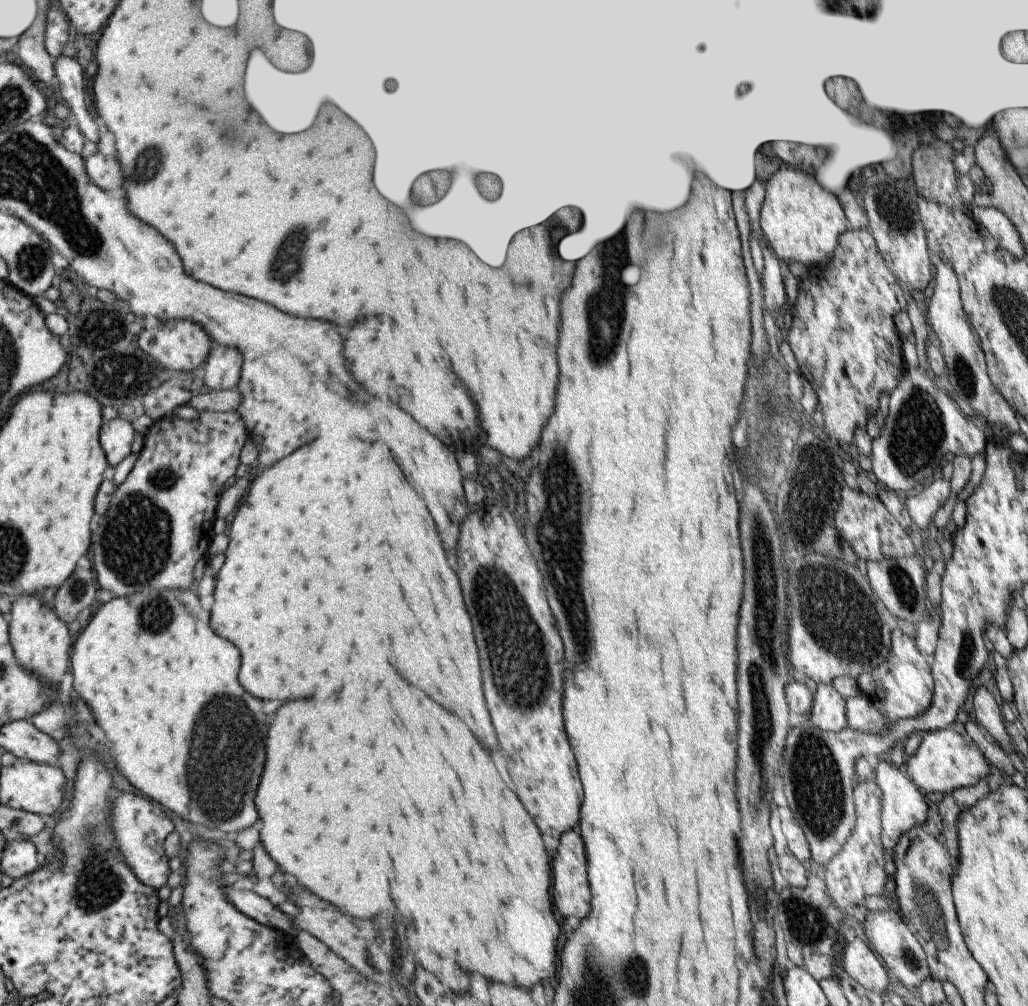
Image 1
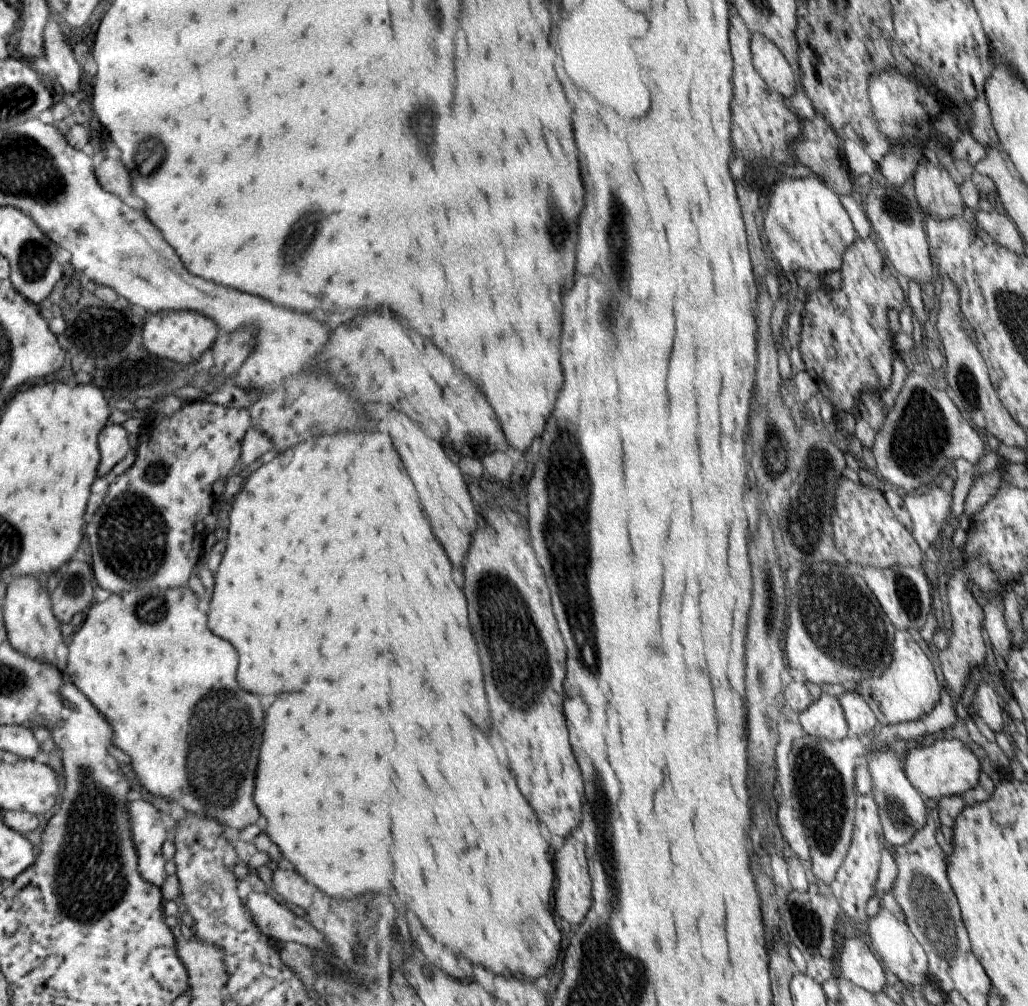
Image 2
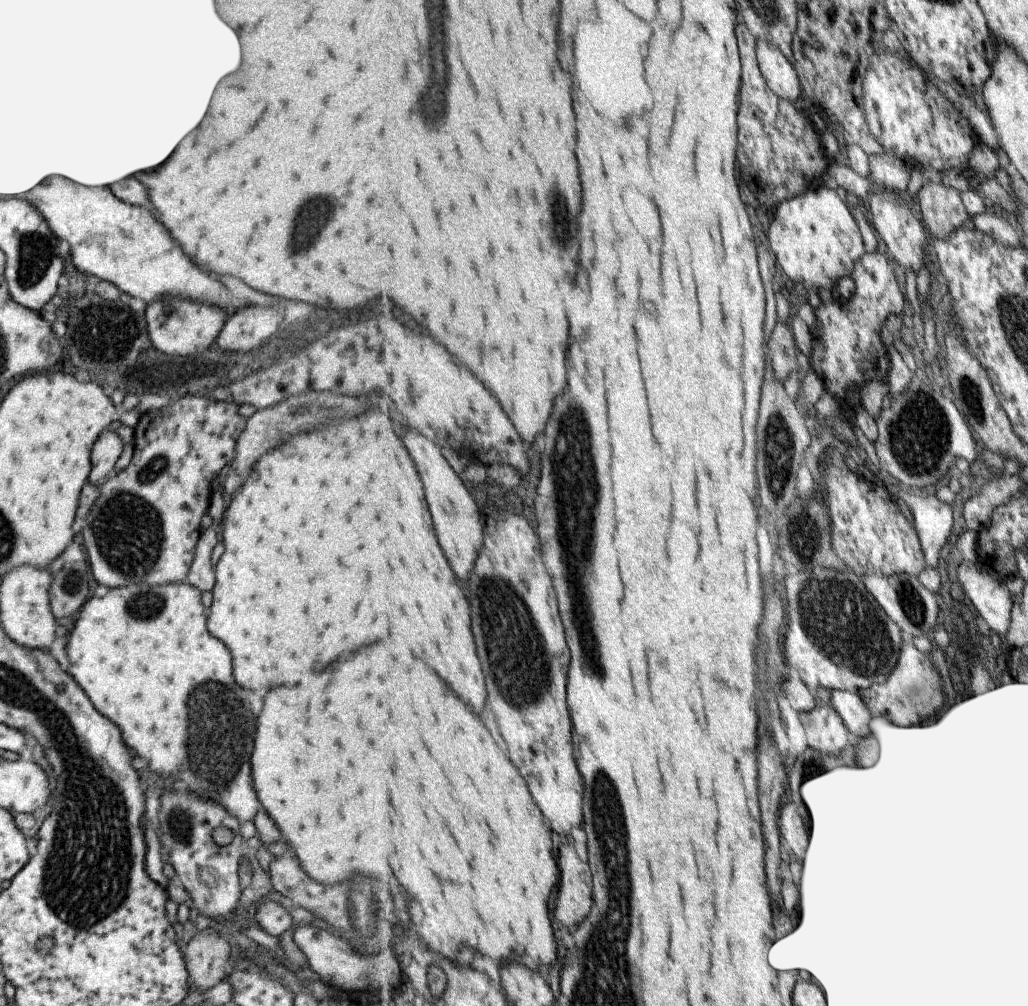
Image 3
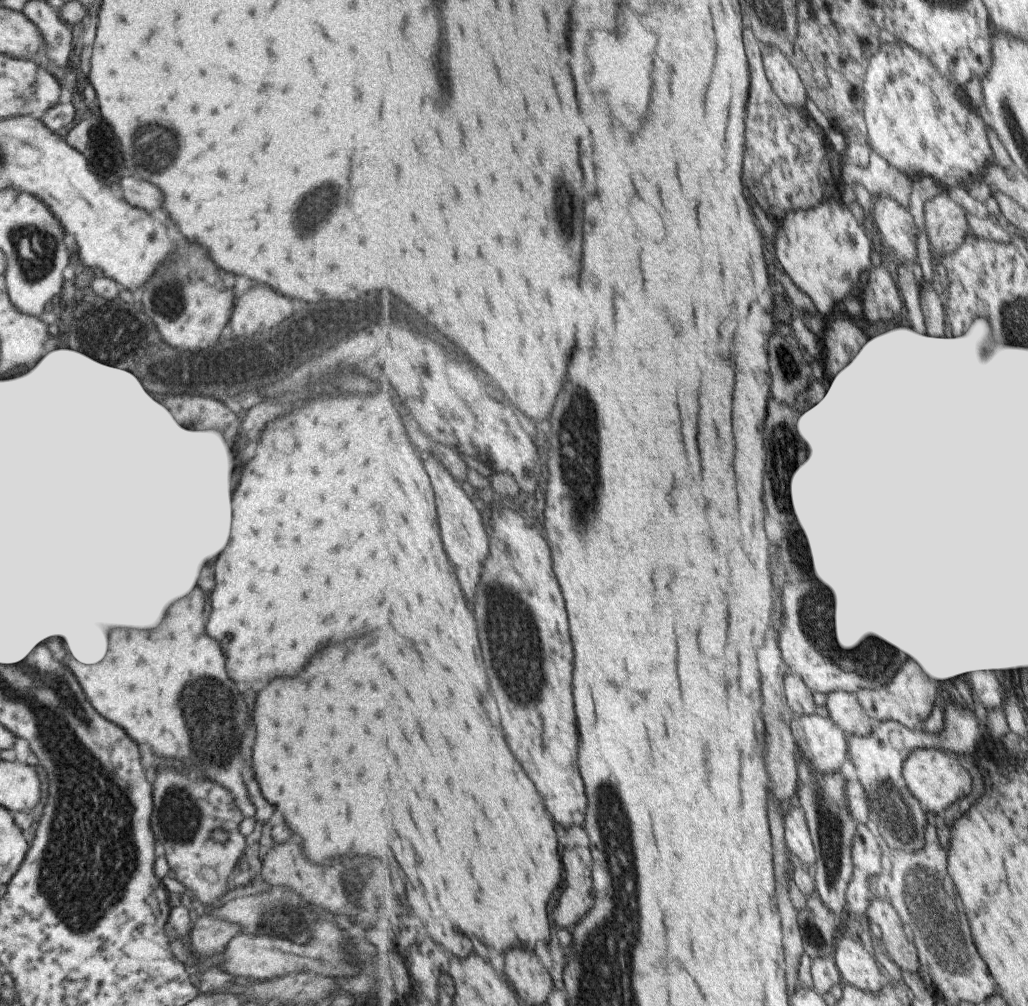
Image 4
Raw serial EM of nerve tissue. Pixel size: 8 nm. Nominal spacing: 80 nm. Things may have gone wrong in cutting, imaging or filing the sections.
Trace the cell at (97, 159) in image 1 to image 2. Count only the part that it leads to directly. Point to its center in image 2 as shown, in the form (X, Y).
(112, 175)

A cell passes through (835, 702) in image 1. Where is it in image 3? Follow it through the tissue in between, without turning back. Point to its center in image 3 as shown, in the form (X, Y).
(826, 732)

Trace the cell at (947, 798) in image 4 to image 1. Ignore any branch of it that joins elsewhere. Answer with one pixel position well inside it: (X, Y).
(947, 760)

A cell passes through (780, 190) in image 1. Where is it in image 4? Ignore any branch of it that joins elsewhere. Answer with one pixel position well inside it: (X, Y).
(825, 252)

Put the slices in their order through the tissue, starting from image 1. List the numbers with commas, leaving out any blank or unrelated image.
1, 2, 3, 4

